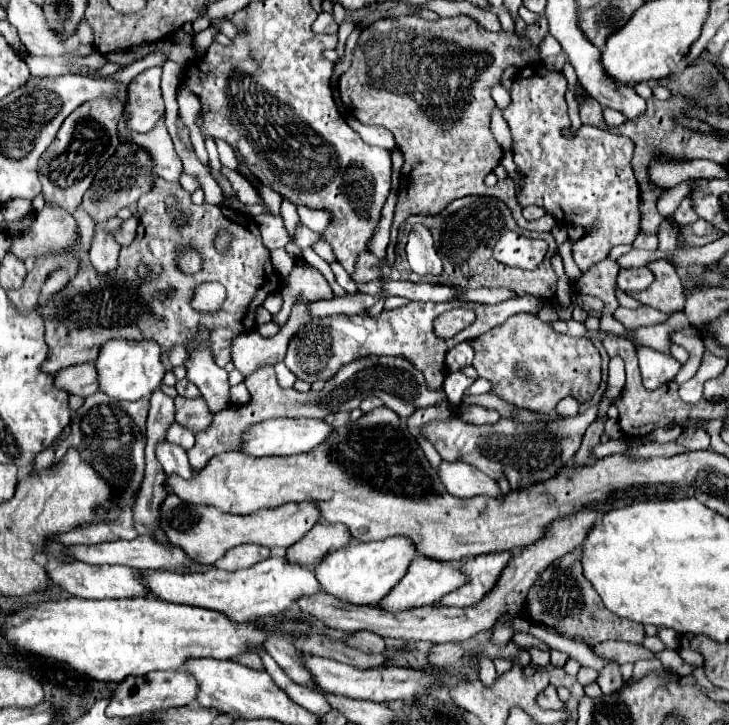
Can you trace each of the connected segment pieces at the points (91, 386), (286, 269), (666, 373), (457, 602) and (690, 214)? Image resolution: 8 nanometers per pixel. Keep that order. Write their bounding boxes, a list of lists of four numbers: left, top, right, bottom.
[[54,365,98,397],[272,249,294,277],[638,347,682,389],[438,551,510,607],[674,197,698,225]]

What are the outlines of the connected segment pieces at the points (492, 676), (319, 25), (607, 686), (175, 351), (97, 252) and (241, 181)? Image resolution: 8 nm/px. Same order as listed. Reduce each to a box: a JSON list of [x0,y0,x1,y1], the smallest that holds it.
[[479,652,497,686],[312,11,338,34],[598,665,624,693],[168,346,188,367],[88,225,118,275],[222,169,260,205]]

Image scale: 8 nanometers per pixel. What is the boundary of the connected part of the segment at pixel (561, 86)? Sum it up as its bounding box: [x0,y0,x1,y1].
[504,63,640,273]

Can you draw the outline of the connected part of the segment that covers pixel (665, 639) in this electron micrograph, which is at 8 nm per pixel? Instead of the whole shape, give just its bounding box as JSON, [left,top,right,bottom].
[658,627,680,649]

